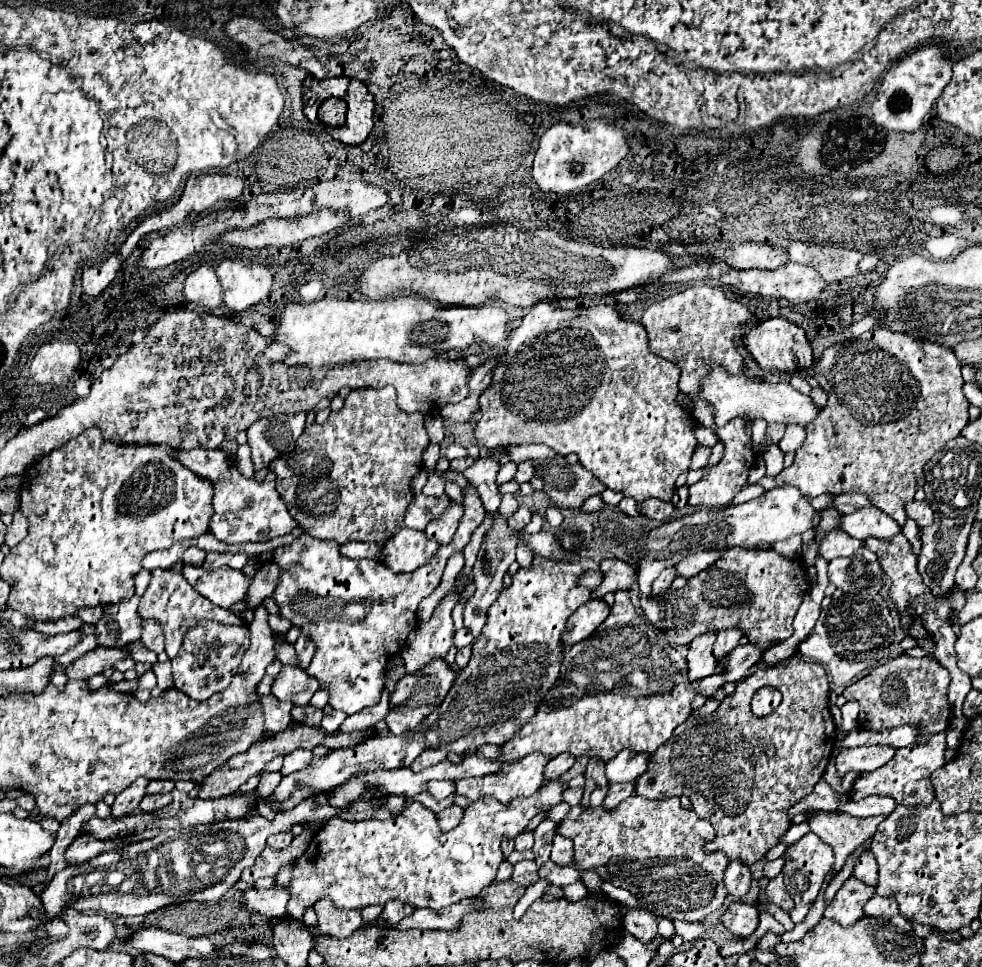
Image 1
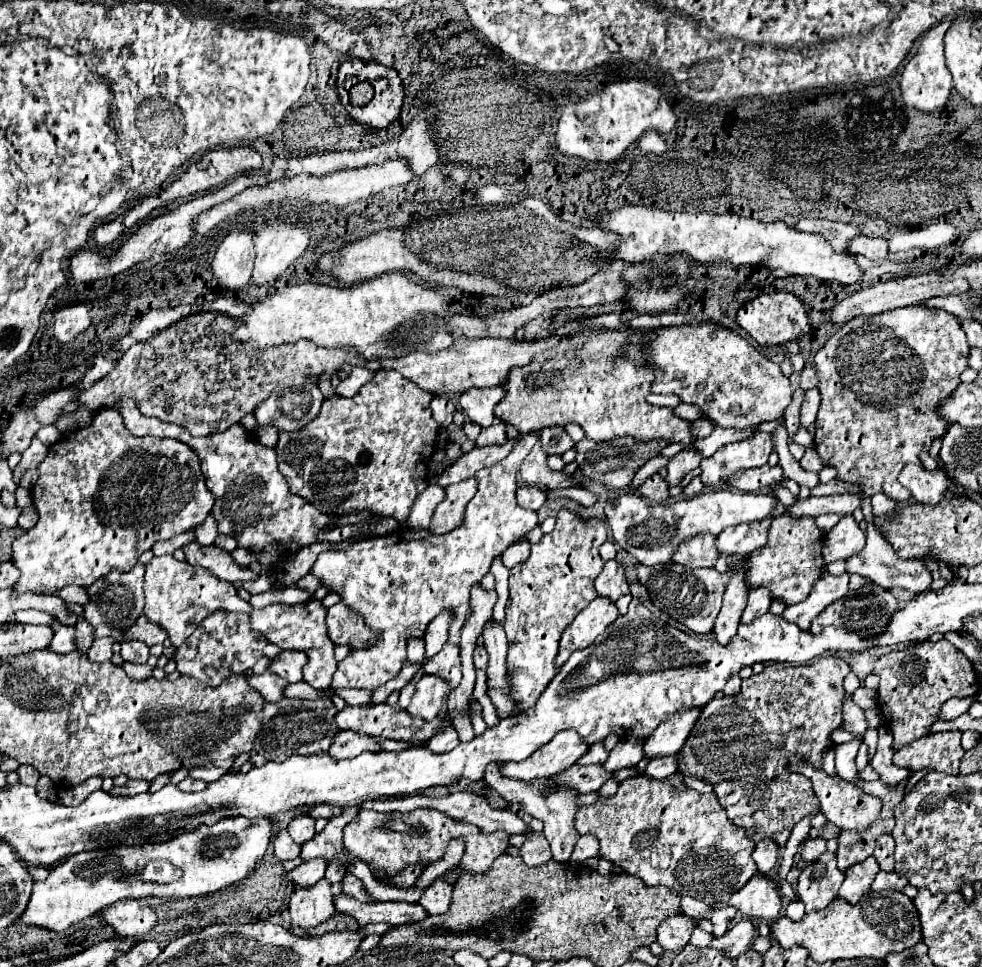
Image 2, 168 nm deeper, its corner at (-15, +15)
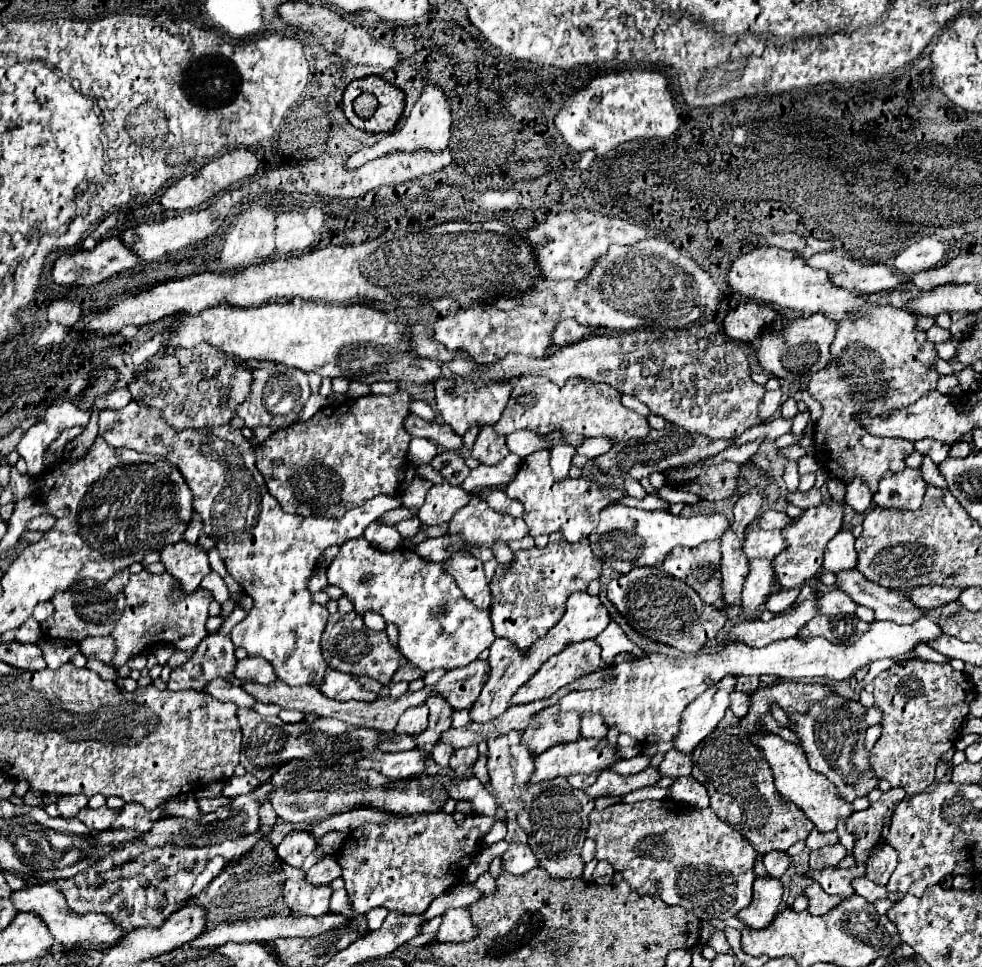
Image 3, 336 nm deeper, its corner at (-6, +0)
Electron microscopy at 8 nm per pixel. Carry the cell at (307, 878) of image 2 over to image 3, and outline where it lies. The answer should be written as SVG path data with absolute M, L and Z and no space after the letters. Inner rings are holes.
M334 856L330 858L324 858L320 860L318 864L314 864L308 872L306 872L306 880L314 886L320 886L320 884L330 884L334 878L340 878L342 876L342 870L336 862Z

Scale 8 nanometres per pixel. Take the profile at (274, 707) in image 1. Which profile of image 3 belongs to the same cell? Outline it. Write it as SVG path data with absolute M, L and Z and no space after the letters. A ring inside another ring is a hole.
M212 680L204 692L212 694L214 698L222 700L222 702L234 702L238 708L252 708L258 700L254 696L250 696L248 692L244 692L242 686L236 684L228 684L226 680Z

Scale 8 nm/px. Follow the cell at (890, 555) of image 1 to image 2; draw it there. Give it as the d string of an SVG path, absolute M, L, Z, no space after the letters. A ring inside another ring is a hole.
M875 493L871 499L873 499L873 515L875 517L887 517L897 507L897 503L891 497L887 497L885 493Z

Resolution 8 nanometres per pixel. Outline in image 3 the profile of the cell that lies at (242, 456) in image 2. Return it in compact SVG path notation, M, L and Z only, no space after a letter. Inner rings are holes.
M134 402L120 410L100 410L98 426L108 446L160 454L182 472L192 490L194 514L202 518L206 534L216 542L216 550L234 580L254 600L248 616L232 628L232 642L250 656L274 664L282 682L290 686L320 686L328 670L320 652L320 636L328 620L328 610L326 606L312 604L306 590L308 578L324 548L362 536L366 526L376 522L384 512L398 508L402 498L374 496L342 518L330 520L288 514L270 496L256 468L252 444L232 426L212 428L210 432L176 432L156 412L140 408Z

